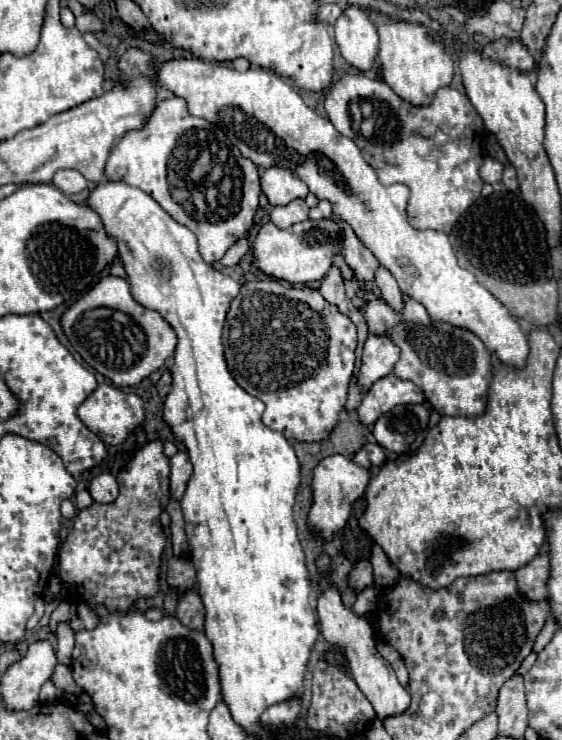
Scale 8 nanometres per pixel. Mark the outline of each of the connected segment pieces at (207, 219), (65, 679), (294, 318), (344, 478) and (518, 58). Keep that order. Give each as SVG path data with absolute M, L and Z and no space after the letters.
M182 97L160 101L144 129L126 133L112 149L104 175L112 181L124 181L132 187L138 187L154 197L154 201L166 213L170 213L170 217L174 217L174 221L186 225L198 237L202 259L208 265L220 261L224 253L254 227L258 197L262 193L258 167L232 147L220 127L210 125L210 121L206 119L190 115L188 105L186 101L182 101Z
M58 665L58 667L54 669L50 681L54 681L54 685L56 685L58 689L62 689L62 691L68 691L68 693L74 693L74 695L80 695L80 693L82 693L82 691L74 685L74 681L72 681L72 671L70 671L70 667L66 667L66 665Z
M278 279L246 281L240 295L230 303L222 339L224 357L236 383L266 403L262 417L266 427L296 441L320 441L334 429L354 373L356 325L330 305L320 291L306 285L288 285Z
M332 455L332 457L326 457L320 461L320 465L314 471L314 481L312 481L314 505L312 505L308 523L320 531L322 539L326 539L326 541L332 539L332 535L346 525L350 511L352 511L352 503L366 493L368 481L370 481L368 469L358 467L352 459L348 459L344 455Z
M492 41L488 45L484 45L482 53L486 57L498 59L510 67L522 69L522 71L530 71L534 67L534 57L526 51L526 47L520 41Z

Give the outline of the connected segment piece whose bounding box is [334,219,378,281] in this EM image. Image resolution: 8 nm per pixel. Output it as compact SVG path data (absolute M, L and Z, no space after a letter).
M334 219L334 221L338 225L342 225L342 231L344 231L342 255L344 255L346 263L354 269L356 279L360 279L360 281L374 279L374 271L378 267L376 257L370 253L370 249L366 249L366 245L362 245L362 241L358 241L358 235L354 233L354 229L350 229L350 225L346 225L346 221L342 221L342 219Z

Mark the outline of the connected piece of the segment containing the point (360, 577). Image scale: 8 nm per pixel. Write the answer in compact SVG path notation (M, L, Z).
M360 561L354 565L354 571L350 573L350 583L356 587L356 591L362 591L364 587L372 587L372 565L370 561Z

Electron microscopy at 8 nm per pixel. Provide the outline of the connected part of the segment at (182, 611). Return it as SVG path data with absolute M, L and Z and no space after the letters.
M196 589L184 591L184 595L178 601L176 617L182 621L182 625L186 623L186 627L190 627L190 629L204 631L204 605L202 605L202 599L196 593Z

